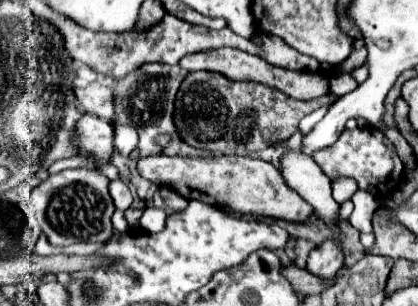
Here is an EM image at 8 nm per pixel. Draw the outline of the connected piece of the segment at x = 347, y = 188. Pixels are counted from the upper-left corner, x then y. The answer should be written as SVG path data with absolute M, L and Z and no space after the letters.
M338 178L332 184L332 196L334 196L334 200L338 204L348 202L356 190L358 190L358 186L356 186L356 182L352 178Z

